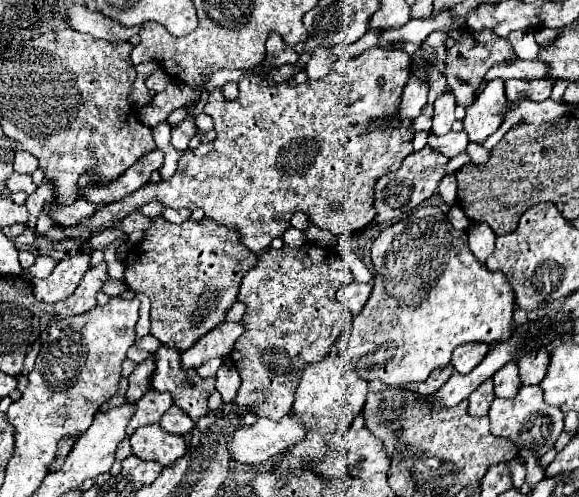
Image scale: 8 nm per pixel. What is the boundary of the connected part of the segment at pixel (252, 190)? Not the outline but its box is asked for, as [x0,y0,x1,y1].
[46,47,414,253]

